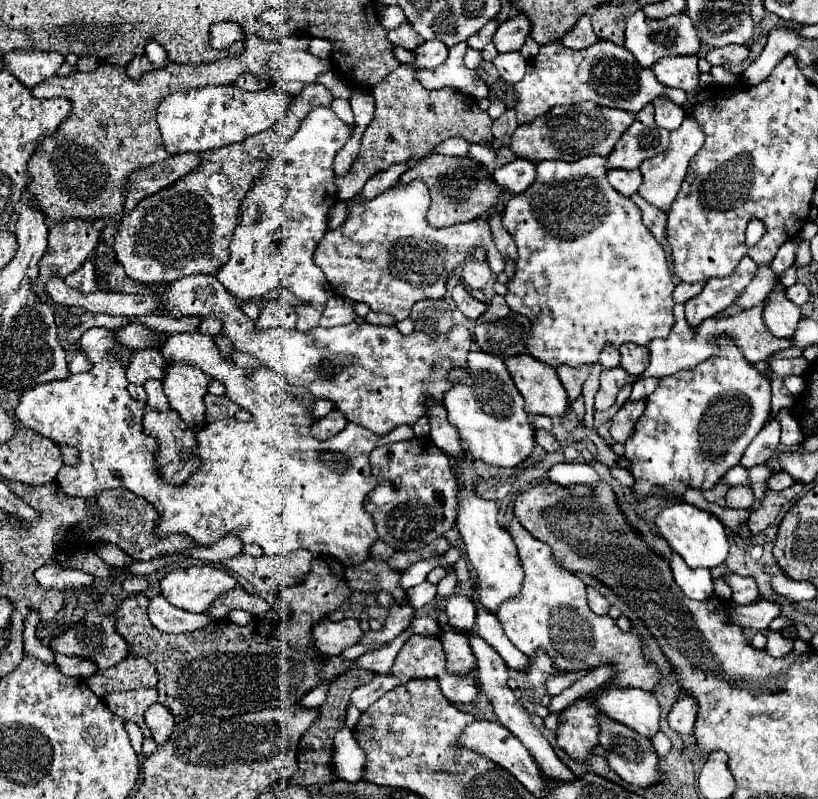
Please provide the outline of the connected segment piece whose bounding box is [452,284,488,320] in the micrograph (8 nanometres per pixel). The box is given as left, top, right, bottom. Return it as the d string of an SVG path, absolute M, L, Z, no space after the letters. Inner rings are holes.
M462 284L454 286L454 290L452 290L452 298L454 298L458 310L460 310L468 320L478 320L478 318L488 310L488 304L476 300L476 298L472 298L472 296L464 290Z

